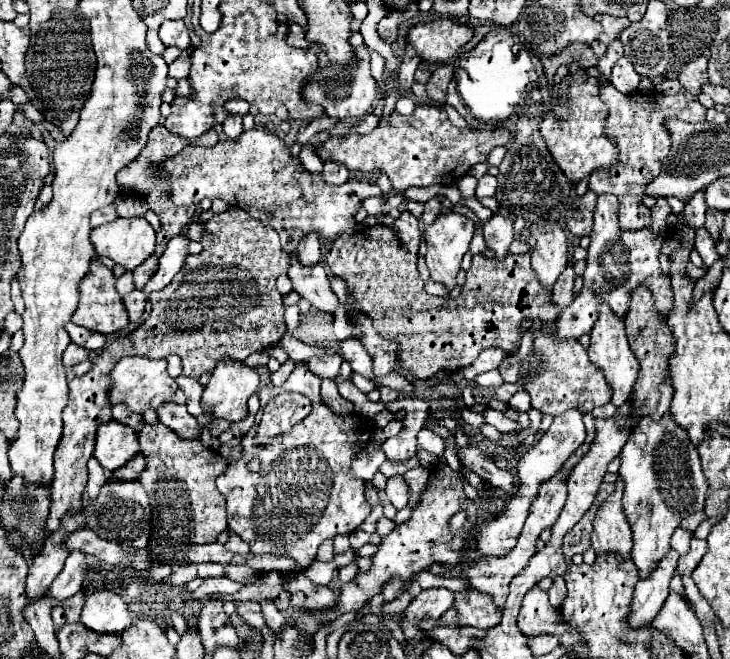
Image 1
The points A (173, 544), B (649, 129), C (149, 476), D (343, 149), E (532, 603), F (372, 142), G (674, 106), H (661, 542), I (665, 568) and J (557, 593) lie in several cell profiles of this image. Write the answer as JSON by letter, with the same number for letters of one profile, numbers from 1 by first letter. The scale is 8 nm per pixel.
{"A":1,"B":2,"C":1,"D":3,"E":4,"F":3,"G":2,"H":5,"I":6,"J":7}

